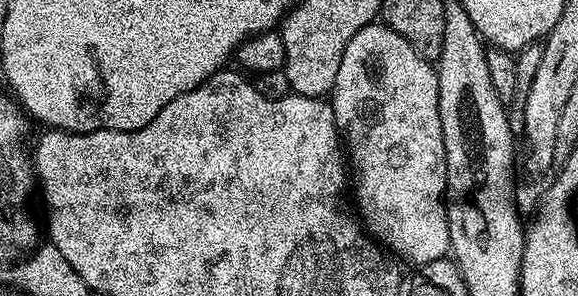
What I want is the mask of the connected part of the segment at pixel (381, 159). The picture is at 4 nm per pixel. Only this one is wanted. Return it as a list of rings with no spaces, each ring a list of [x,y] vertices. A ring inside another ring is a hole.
[[[375,21],[360,29],[360,33],[348,41],[348,49],[344,49],[340,73],[336,73],[336,85],[328,102],[334,108],[338,133],[348,152],[348,163],[352,168],[352,195],[354,191],[358,198],[357,214],[365,230],[383,248],[393,252],[399,260],[407,259],[410,265],[447,258],[450,230],[445,201],[446,150],[438,108],[438,72],[432,63],[418,55],[400,33],[394,32],[382,21]]]

